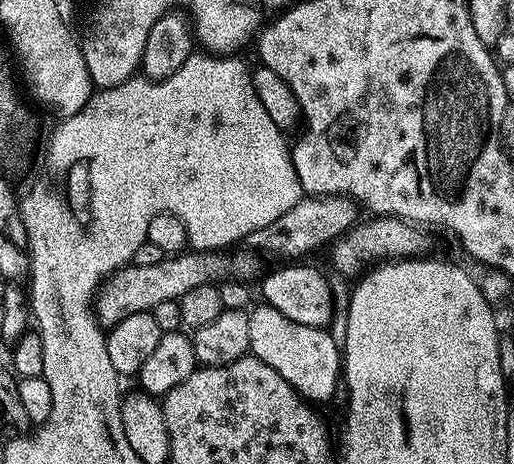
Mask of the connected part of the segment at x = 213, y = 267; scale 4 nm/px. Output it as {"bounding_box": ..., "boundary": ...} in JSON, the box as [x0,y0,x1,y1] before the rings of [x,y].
{"bounding_box":[97,250,219,326],"boundary":[[[187,250],[157,262],[157,266],[130,266],[120,269],[112,277],[111,286],[102,291],[97,302],[97,312],[104,325],[110,326],[129,318],[129,314],[150,312],[160,302],[178,300],[193,286],[210,284],[219,272],[219,260],[211,250]]]}

